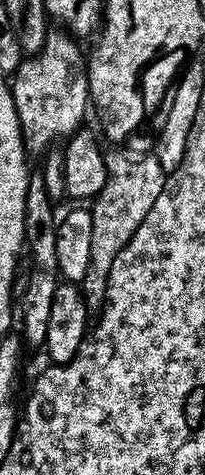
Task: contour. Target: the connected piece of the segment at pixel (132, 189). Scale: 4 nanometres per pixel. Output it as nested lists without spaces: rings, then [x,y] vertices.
[[[113,147],[104,154],[106,185],[91,205],[91,263],[87,263],[87,275],[79,285],[90,311],[104,306],[111,288],[111,263],[115,263],[121,249],[129,247],[147,211],[151,211],[155,199],[159,199],[159,191],[163,191],[167,176],[166,169],[157,162],[156,156],[140,157],[137,153],[124,153],[121,149],[124,148]]]

